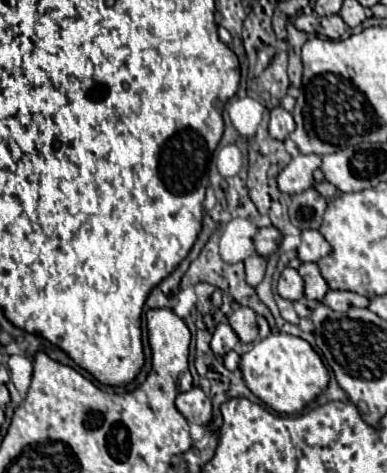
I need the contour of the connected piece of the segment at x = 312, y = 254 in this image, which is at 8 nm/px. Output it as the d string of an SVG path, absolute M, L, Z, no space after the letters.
M308 228L302 232L302 244L298 248L298 258L302 262L318 262L322 256L330 254L330 250L330 244L318 230Z

